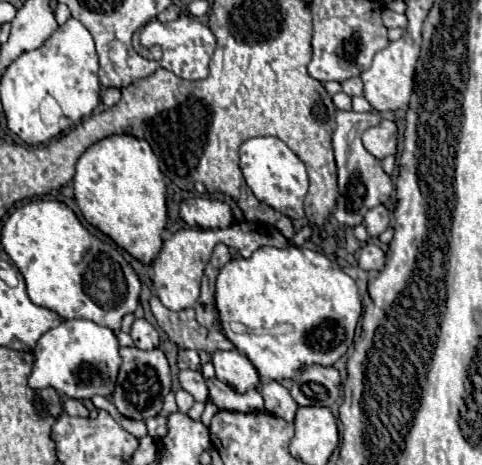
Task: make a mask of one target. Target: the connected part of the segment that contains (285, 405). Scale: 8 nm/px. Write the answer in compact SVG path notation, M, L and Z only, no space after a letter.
M263 382L259 386L259 392L265 400L265 408L269 414L279 416L287 422L295 420L295 412L297 412L297 404L291 398L289 390L285 386L281 386L279 382Z

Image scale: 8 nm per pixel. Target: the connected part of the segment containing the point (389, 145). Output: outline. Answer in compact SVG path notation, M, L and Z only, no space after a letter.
M381 120L381 124L369 128L363 134L363 146L377 158L385 158L397 152L397 126L393 120Z

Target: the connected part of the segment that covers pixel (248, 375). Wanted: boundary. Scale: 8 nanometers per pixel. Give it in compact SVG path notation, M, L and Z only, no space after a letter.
M215 350L211 356L219 380L229 384L237 392L245 392L247 388L257 388L259 376L253 364L243 354L239 354L237 350Z

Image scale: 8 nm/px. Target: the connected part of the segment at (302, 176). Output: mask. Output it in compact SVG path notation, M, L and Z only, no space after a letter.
M273 136L249 138L239 148L239 156L241 156L239 166L245 176L245 182L259 202L265 202L267 206L271 206L273 210L279 210L281 214L285 214L291 220L305 216L303 200L305 200L305 194L309 188L305 164L289 150L289 146L285 142L281 142L279 138L273 138Z

